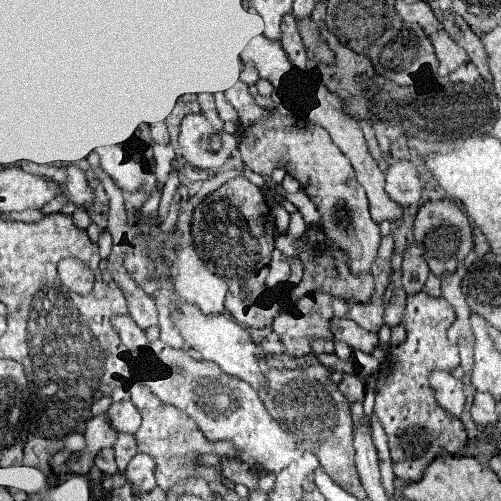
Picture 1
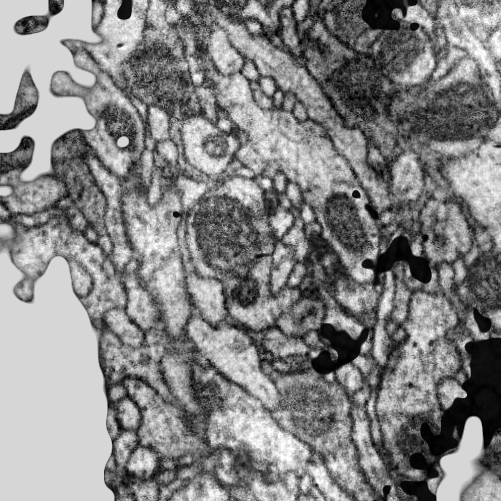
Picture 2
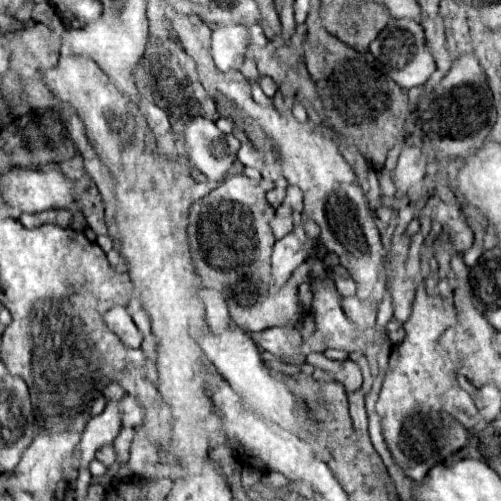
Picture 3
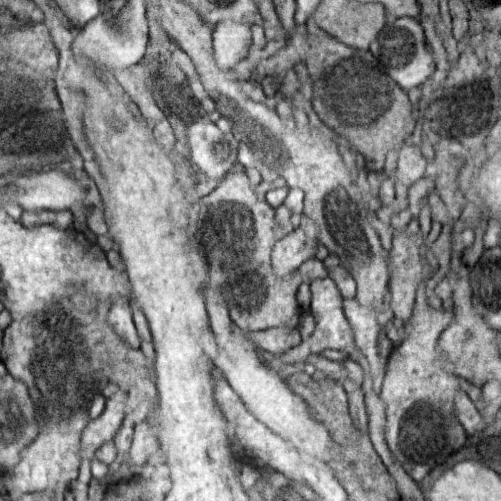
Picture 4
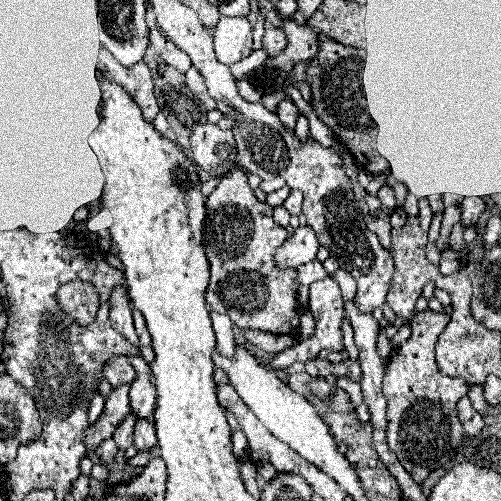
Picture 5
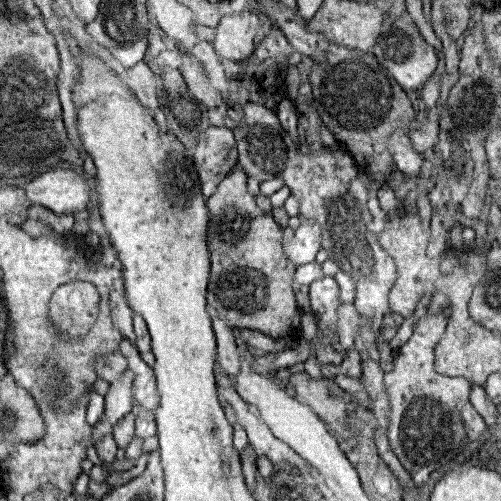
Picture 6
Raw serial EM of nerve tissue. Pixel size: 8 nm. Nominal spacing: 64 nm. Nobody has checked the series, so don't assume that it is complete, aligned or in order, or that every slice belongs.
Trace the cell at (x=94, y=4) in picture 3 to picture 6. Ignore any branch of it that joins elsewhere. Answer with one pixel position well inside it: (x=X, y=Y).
(x=85, y=1)

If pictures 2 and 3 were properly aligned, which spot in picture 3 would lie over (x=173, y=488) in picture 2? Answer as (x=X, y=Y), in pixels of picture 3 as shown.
(x=173, y=488)

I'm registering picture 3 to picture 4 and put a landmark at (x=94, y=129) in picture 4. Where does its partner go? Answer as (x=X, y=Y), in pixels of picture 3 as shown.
(x=94, y=129)

